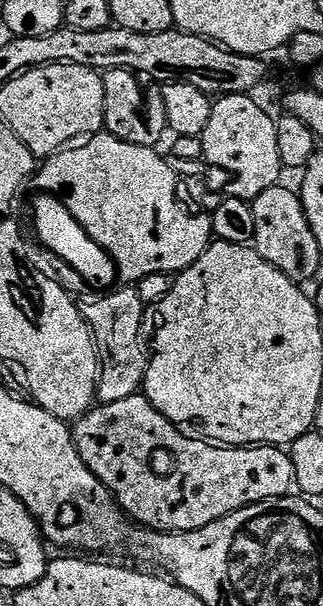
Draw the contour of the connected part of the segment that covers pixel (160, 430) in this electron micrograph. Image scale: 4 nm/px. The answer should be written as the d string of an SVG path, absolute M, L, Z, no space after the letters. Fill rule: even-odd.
M142 392L128 396L124 400L95 405L72 426L76 452L80 452L80 460L84 460L90 471L109 488L118 505L122 507L123 514L133 519L139 527L149 528L155 532L187 534L204 528L245 506L273 498L284 498L291 493L295 485L294 465L289 453L283 447L265 444L224 446L202 436L189 438L182 430L185 429L168 421ZM153 450L170 451L173 466L167 478L156 476L156 472L152 472L150 454Z

